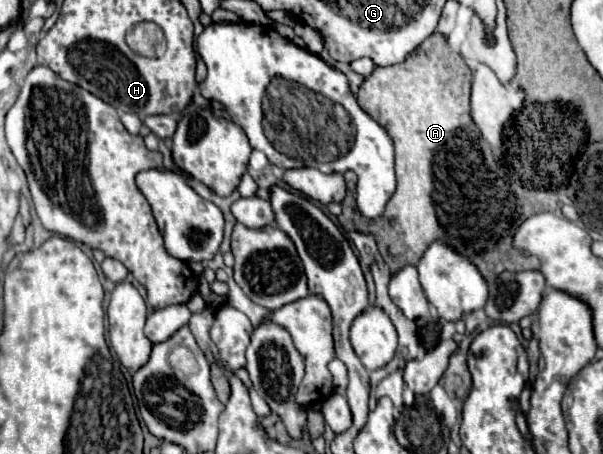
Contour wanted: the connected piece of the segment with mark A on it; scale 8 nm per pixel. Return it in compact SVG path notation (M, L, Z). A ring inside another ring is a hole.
M435 32L425 42L421 42L403 62L375 68L359 88L359 106L393 138L397 190L379 218L353 222L353 172L347 172L347 196L341 202L343 212L339 220L345 230L351 230L353 226L357 232L375 236L379 252L391 272L397 272L397 268L403 268L405 264L417 264L427 246L437 238L465 252L465 256L477 264L487 282L493 282L503 270L539 268L539 260L535 256L513 246L513 236L529 216L547 210L547 190L527 190L525 186L515 188L517 180L513 180L509 174L497 174L499 164L489 150L483 150L479 128L471 118L471 82L473 72L461 54L449 46L443 34Z

